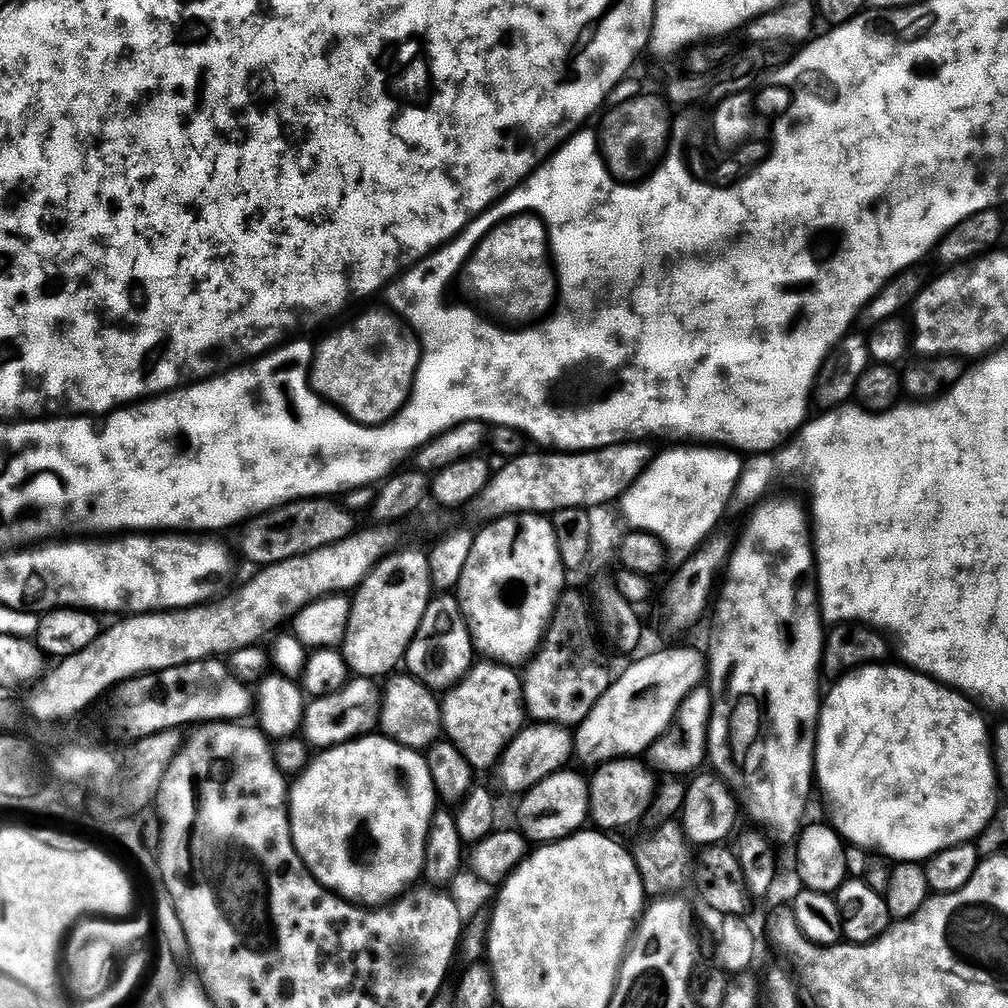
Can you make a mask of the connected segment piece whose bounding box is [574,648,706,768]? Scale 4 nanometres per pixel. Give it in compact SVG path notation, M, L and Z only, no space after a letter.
M668 648L665 652L656 652L653 656L644 656L641 660L636 660L632 665L629 666L628 669L625 670L624 673L621 674L620 677L613 679L611 683L609 683L608 689L606 690L606 694L602 696L598 700L598 702L594 706L594 710L590 712L586 719L584 719L583 723L581 723L577 730L575 731L575 757L577 759L581 759L582 750L606 750L606 752L596 752L596 756L598 758L583 758L581 763L586 765L587 767L595 767L602 765L606 762L610 762L611 760L619 760L621 758L636 758L641 754L639 752L647 753L649 749L651 749L652 745L656 743L657 740L660 739L661 736L664 735L665 732L668 731L669 728L672 727L673 720L676 719L676 713L679 712L682 705L684 705L684 699L691 694L691 692L698 687L701 687L705 683L706 680L706 656L705 653L695 652L692 648Z

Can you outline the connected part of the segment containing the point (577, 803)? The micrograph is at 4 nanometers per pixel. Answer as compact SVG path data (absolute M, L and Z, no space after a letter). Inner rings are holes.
M570 771L556 772L523 793L521 800L524 801L518 804L518 820L520 818L518 828L529 841L540 840L536 842L541 845L551 844L576 835L589 823L592 810L589 781Z

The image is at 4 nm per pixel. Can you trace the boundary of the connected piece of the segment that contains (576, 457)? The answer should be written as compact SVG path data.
M646 440L629 441L627 444L612 444L609 447L596 449L595 452L565 453L549 452L544 454L540 450L538 454L525 452L521 456L513 457L502 471L495 473L488 481L482 494L478 495L467 505L466 512L469 518L478 526L500 520L502 517L515 515L551 515L562 509L587 508L594 510L614 498L623 497L624 493L652 464L658 452L653 449Z

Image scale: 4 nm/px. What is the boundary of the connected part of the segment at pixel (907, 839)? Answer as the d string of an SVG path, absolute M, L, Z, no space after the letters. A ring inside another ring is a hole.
M882 663L882 664L869 664L869 665L868 665L868 667L867 667L867 668L858 668L858 669L856 669L856 671L855 671L855 672L849 672L849 673L848 673L848 675L847 675L847 676L841 676L841 677L840 677L840 679L839 679L839 680L837 680L837 681L835 681L835 683L833 683L833 684L832 684L832 685L831 685L831 687L832 687L832 689L830 689L830 690L829 690L829 692L828 692L828 689L827 689L827 692L826 692L826 695L825 695L825 696L824 696L824 697L823 697L823 700L822 700L822 707L821 707L821 709L820 709L820 726L819 726L819 728L817 728L817 729L816 729L816 767L815 767L815 769L814 769L814 776L815 776L815 779L816 779L816 780L817 780L817 781L818 781L818 788L821 788L821 790L822 790L822 791L824 791L824 796L825 796L825 798L826 798L826 799L828 799L828 800L829 800L829 802L830 802L830 803L832 803L832 808L833 808L833 810L834 810L834 811L836 811L836 813L834 813L834 814L833 814L833 816L832 816L832 820L833 820L833 821L832 821L832 820L831 820L831 823L832 823L832 824L833 824L833 825L834 825L834 827L835 827L835 829L836 829L836 831L837 831L837 832L839 832L839 833L840 833L840 835L841 835L841 837L843 837L843 839L844 839L844 840L845 840L845 841L847 841L847 843L848 843L848 844L849 844L849 845L852 845L852 846L855 846L855 847L856 847L856 848L857 848L857 849L865 849L865 850L871 850L871 851L872 851L872 852L873 852L873 853L875 853L875 852L874 852L874 851L876 851L876 852L881 852L881 854L882 854L882 855L884 855L884 856L889 856L889 858L888 858L888 857L884 857L884 858L887 858L887 859L888 859L888 860L889 860L889 861L892 861L892 862L926 862L926 861L928 861L928 859L929 859L929 858L930 858L930 857L932 857L932 856L933 856L933 855L934 855L934 854L938 854L938 853L939 853L939 852L941 852L941 851L942 851L942 850L946 850L946 849L947 849L947 848L949 848L949 847L950 847L950 846L954 846L954 845L955 845L955 844L967 844L967 843L969 843L969 842L972 842L972 841L975 841L975 840L976 840L976 839L977 839L977 837L978 837L978 836L979 836L979 835L980 835L980 833L981 833L981 832L983 832L983 831L984 831L984 829L985 829L985 828L986 828L986 827L987 827L987 825L988 825L988 824L989 824L989 823L991 823L991 821L992 821L992 820L993 820L993 816L994 816L994 815L995 815L995 814L996 814L996 813L997 813L997 811L998 811L998 803L997 803L997 804L996 804L996 792L997 792L997 793L998 793L998 777L997 777L997 775L996 775L996 758L995 758L995 755L994 755L994 740L993 740L993 737L992 737L992 736L991 736L991 735L990 735L990 728L989 728L989 732L988 732L988 724L987 724L987 722L986 722L986 721L984 721L984 720L983 720L983 718L982 718L982 717L980 717L980 716L979 716L979 714L978 714L978 713L976 713L976 708L975 708L975 706L976 706L976 707L977 707L977 705L976 705L976 704L975 704L975 703L973 703L973 701L972 701L972 700L971 700L971 699L969 699L969 697L968 697L968 696L967 696L967 695L965 695L965 693L962 693L962 692L958 692L958 691L956 691L956 689L954 689L954 688L950 688L950 687L948 687L948 685L946 685L946 684L941 684L941 683L940 683L940 681L938 681L938 680L933 680L933 679L932 679L932 677L930 677L930 676L923 676L923 675L922 675L922 674L921 674L921 672L918 672L918 671L915 671L915 670L913 670L913 669L911 669L911 668L909 668L909 667L907 667L907 666L899 666L899 667L900 667L900 668L888 668L888 667L889 667L889 665L888 665L888 664L887 664L887 663Z

